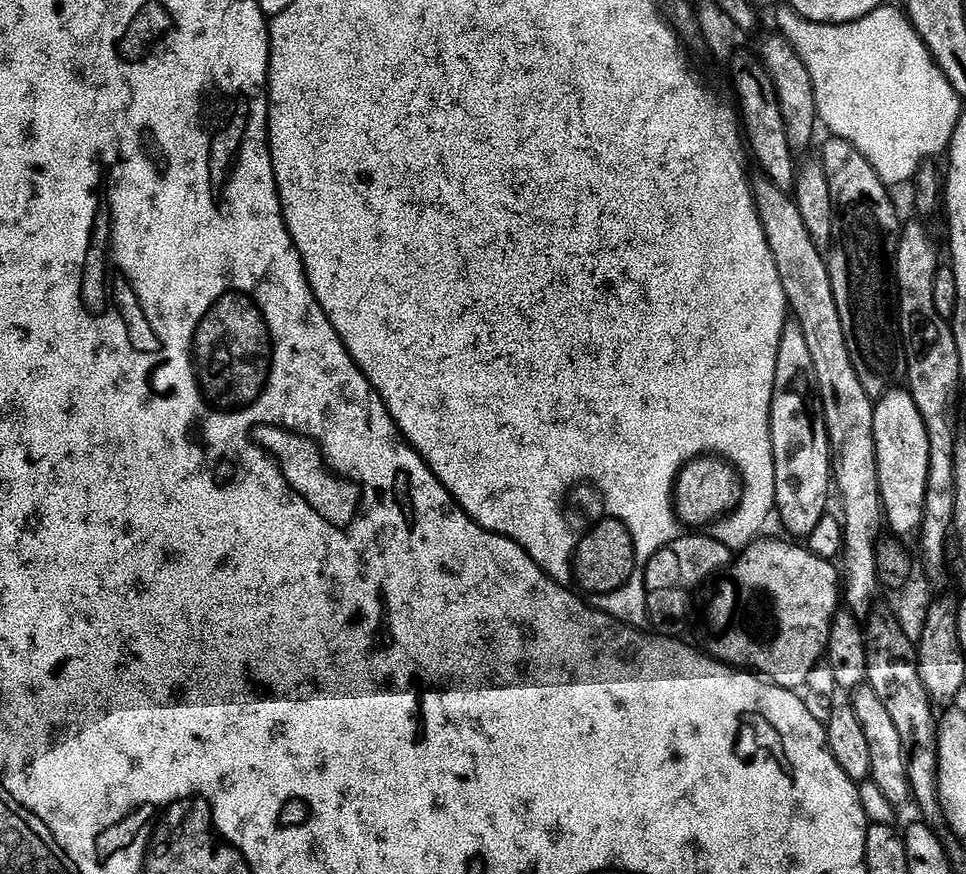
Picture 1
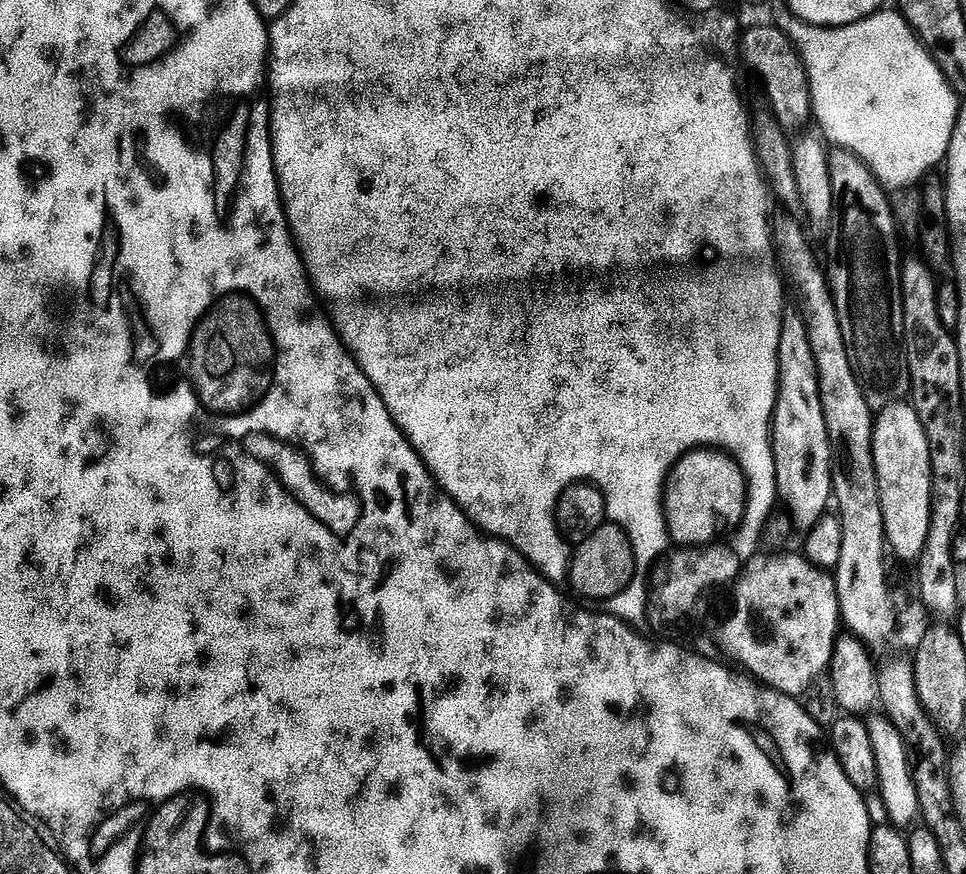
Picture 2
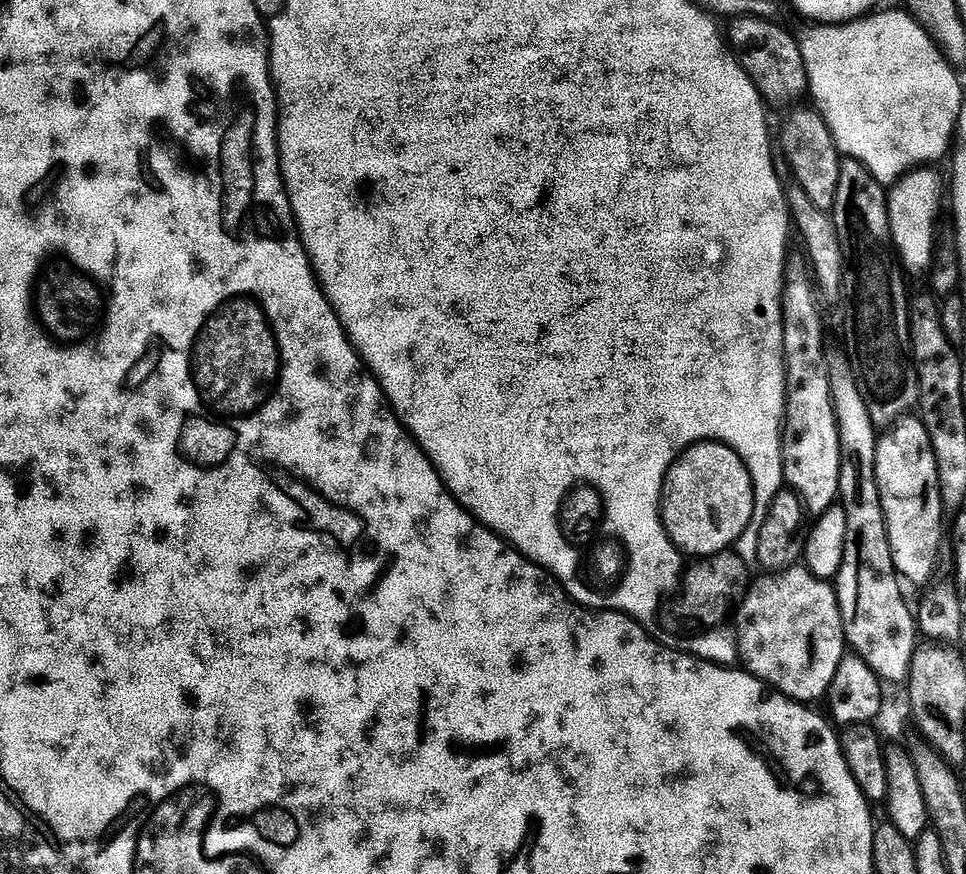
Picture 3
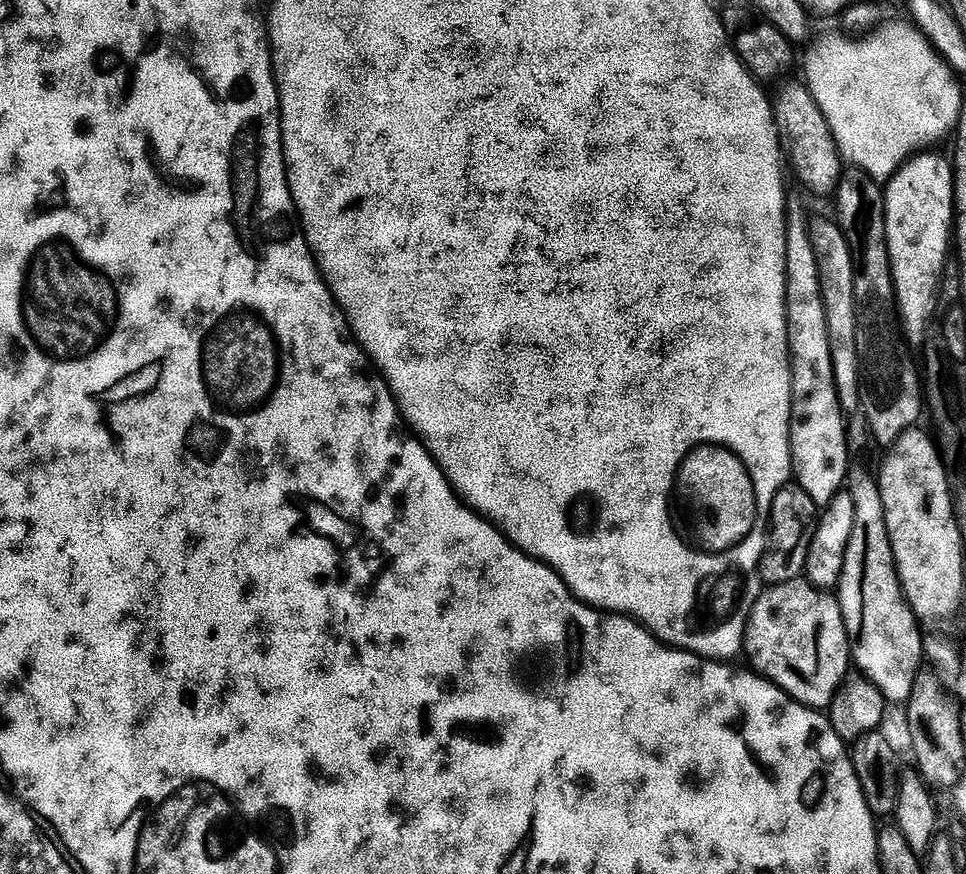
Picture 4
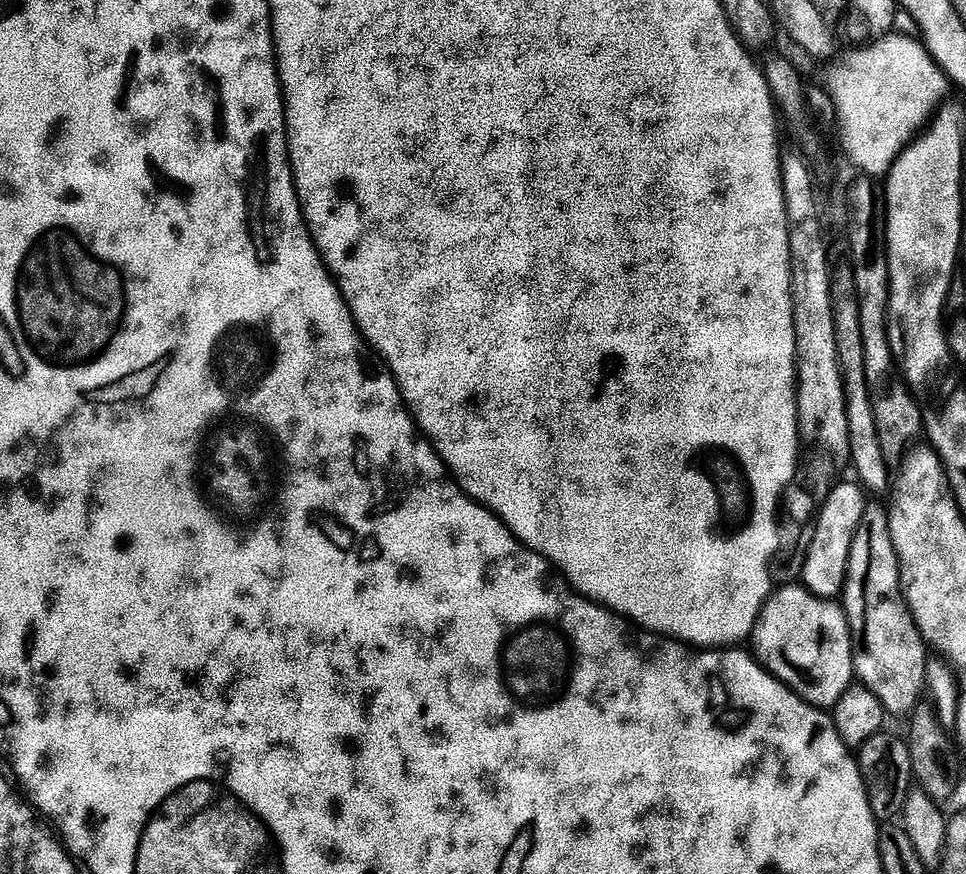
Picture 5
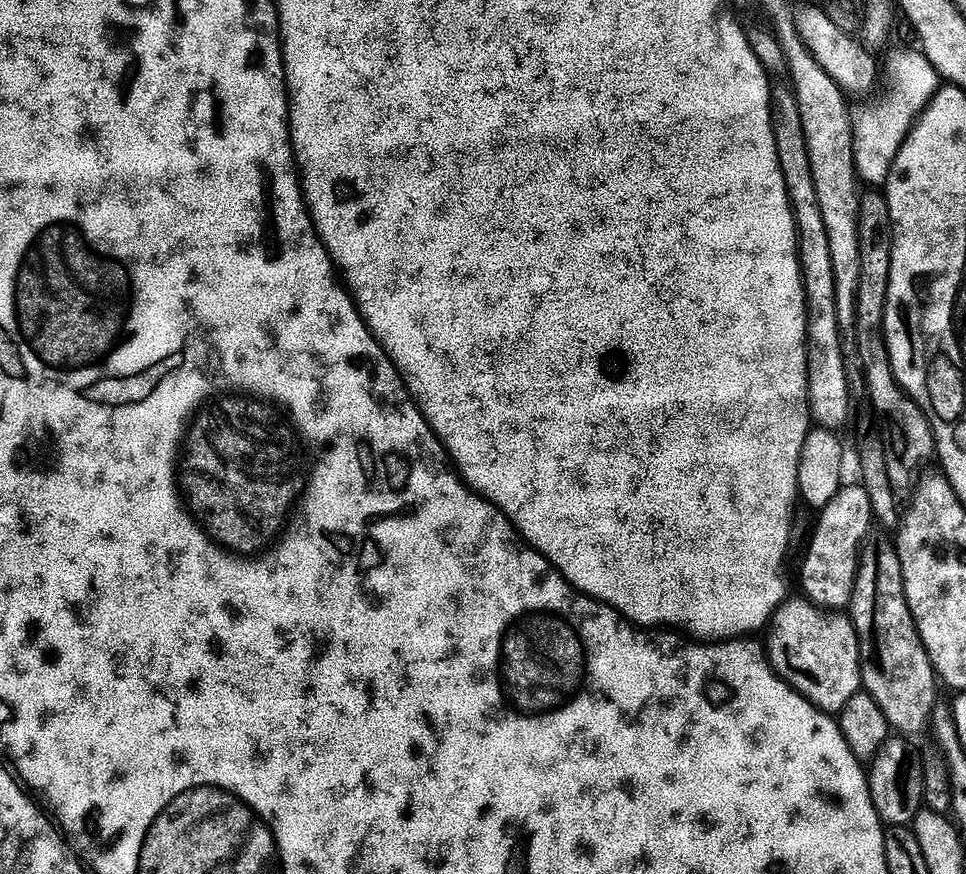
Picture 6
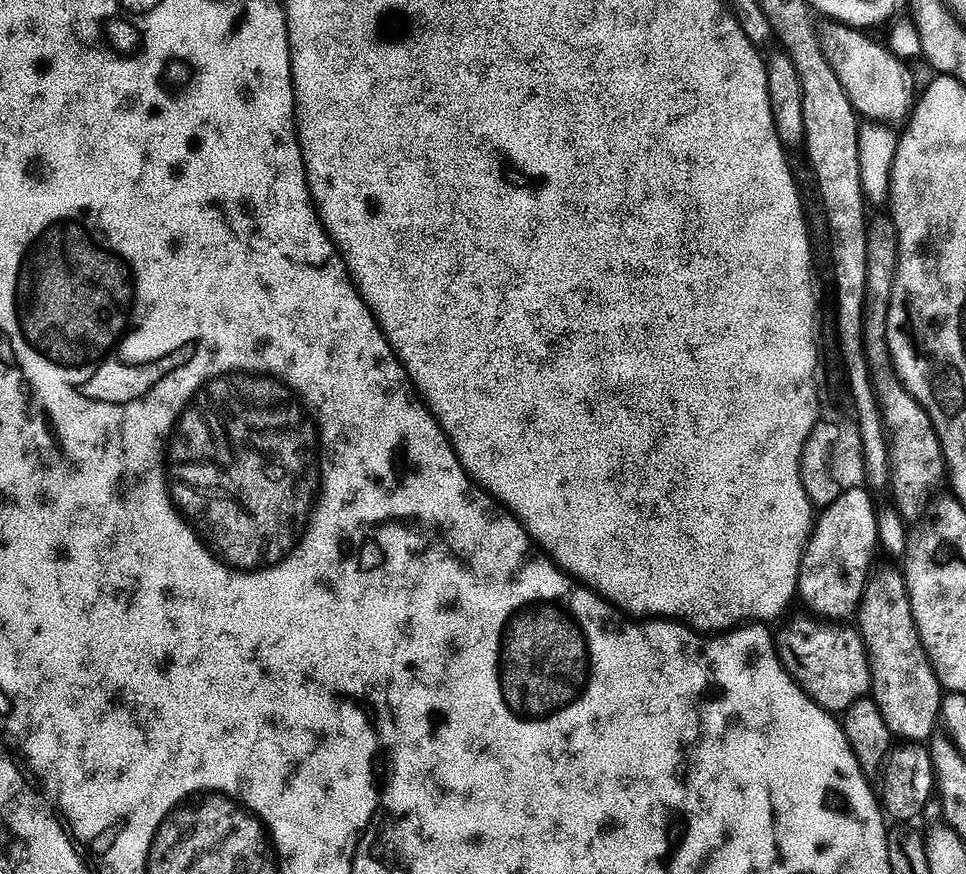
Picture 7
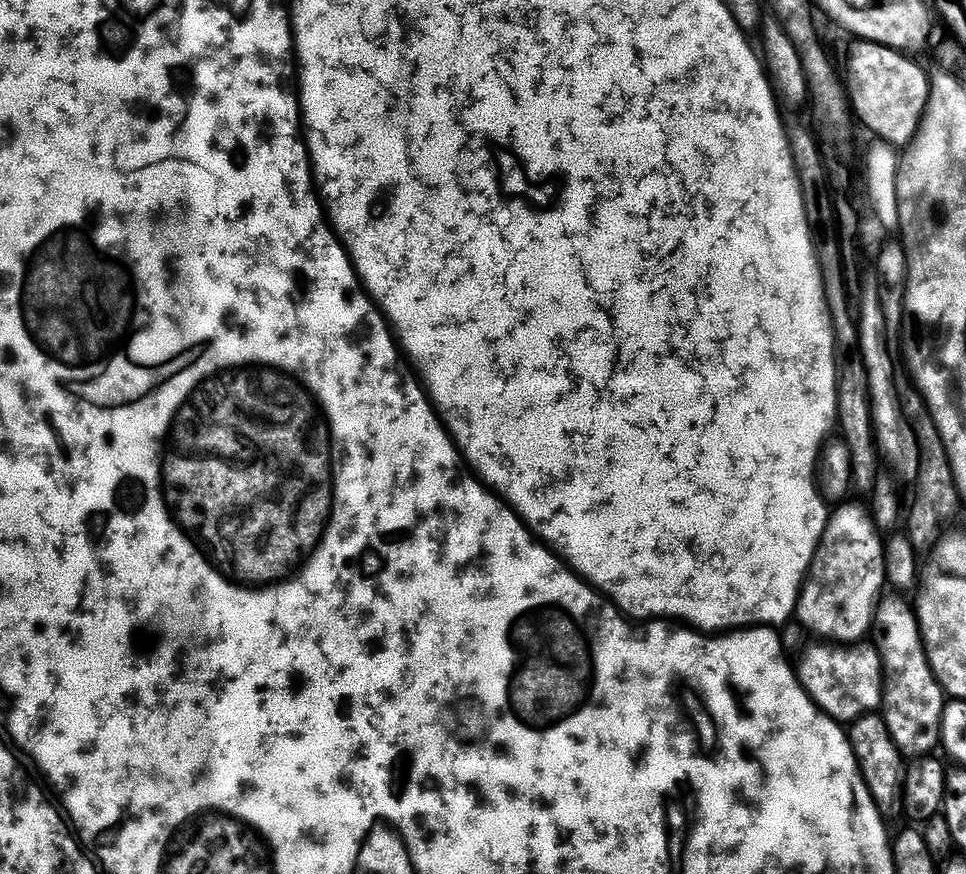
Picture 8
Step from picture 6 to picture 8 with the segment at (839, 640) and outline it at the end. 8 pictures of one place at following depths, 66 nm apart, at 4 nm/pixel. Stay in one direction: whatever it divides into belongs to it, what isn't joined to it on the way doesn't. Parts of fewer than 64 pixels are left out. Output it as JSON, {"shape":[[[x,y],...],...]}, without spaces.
{"shape":[[[875,643],[812,648],[798,664],[800,685],[820,711],[837,722],[851,722],[875,713],[884,702],[884,664]]]}

